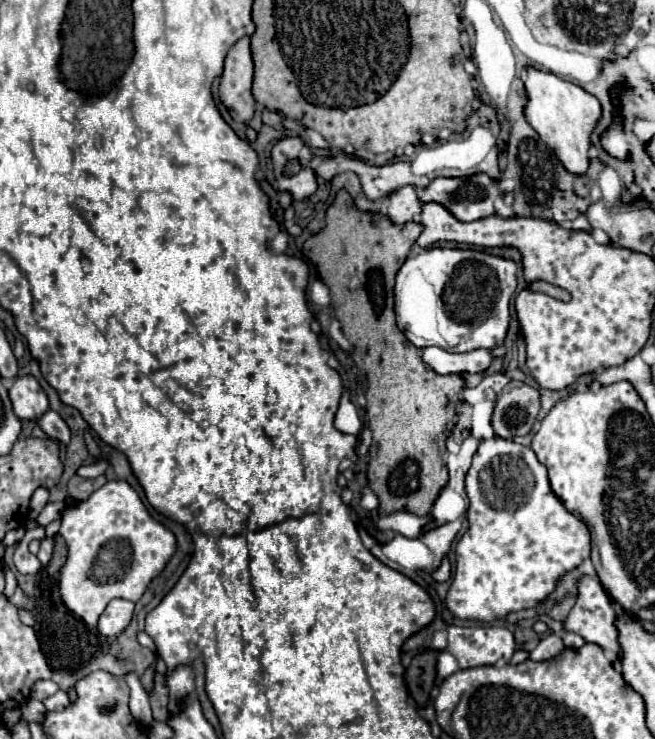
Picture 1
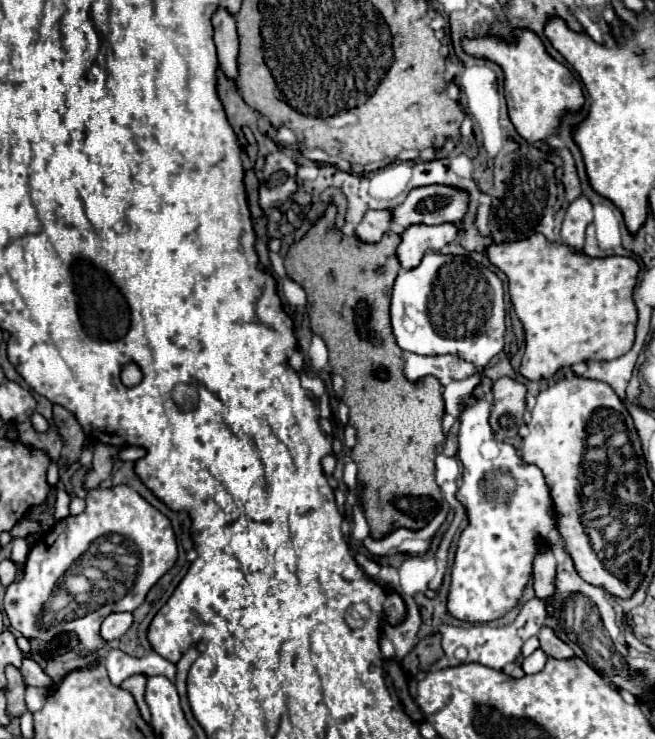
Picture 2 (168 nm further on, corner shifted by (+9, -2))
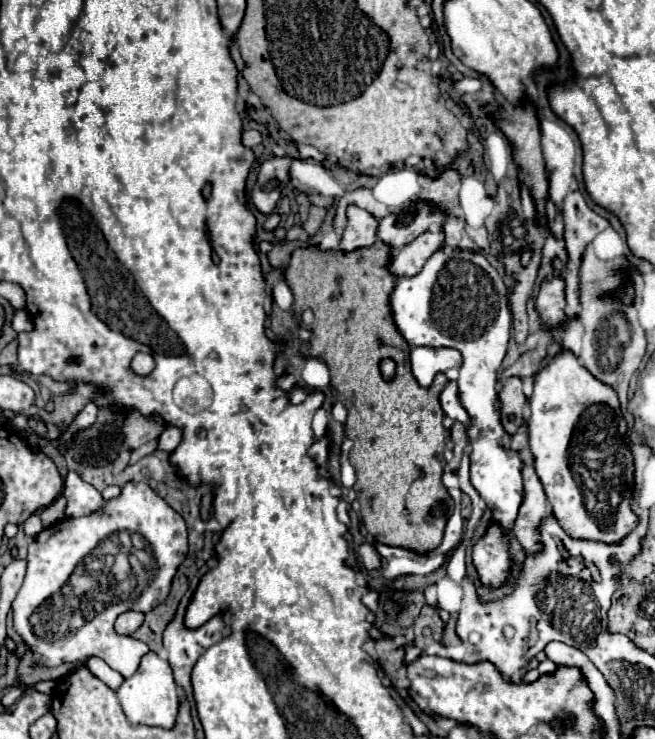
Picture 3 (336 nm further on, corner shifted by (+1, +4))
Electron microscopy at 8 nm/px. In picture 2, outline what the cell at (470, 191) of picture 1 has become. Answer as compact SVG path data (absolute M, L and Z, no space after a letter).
M426 185L408 193L406 201L392 211L394 229L406 229L412 223L442 225L460 223L468 211L470 193L460 187Z

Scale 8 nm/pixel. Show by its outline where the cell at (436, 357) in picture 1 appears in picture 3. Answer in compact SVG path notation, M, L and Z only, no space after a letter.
M412 347L410 349L410 365L416 381L422 387L428 387L436 373L444 373L450 367L462 365L462 355L456 349L424 349Z

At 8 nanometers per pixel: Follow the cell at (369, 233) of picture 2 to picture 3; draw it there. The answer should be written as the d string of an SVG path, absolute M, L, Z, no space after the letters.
M348 205L346 217L348 217L348 225L342 233L338 249L348 253L348 251L354 251L354 249L370 247L376 241L378 221L368 211L364 211L356 205Z

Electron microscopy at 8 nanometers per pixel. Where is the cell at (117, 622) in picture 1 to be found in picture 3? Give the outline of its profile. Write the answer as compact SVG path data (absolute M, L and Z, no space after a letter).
M126 611L116 619L116 633L120 635L132 635L144 621L144 613L136 611Z

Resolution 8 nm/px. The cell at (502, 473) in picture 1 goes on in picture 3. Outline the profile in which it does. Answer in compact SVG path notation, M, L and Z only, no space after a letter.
M438 249L418 275L396 279L390 295L390 311L398 333L410 347L452 347L462 353L458 389L462 405L472 415L468 429L472 443L470 481L496 521L474 545L474 565L482 583L500 587L508 581L510 573L504 533L512 529L522 503L522 459L518 455L508 457L498 441L506 431L500 423L500 401L494 385L512 333L512 313L506 303L504 279L482 253Z

